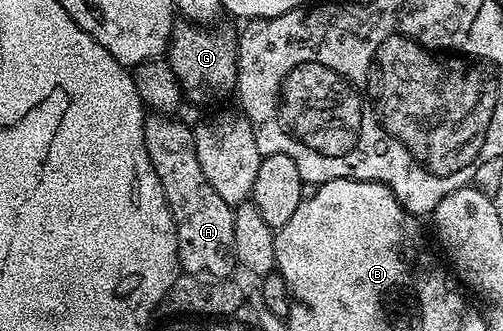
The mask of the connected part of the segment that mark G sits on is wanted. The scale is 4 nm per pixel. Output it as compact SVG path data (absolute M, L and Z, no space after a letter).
M186 23L175 28L168 46L168 60L176 79L182 88L182 96L194 105L217 106L226 96L233 94L238 88L238 37L230 29L214 29L218 27L195 27Z

